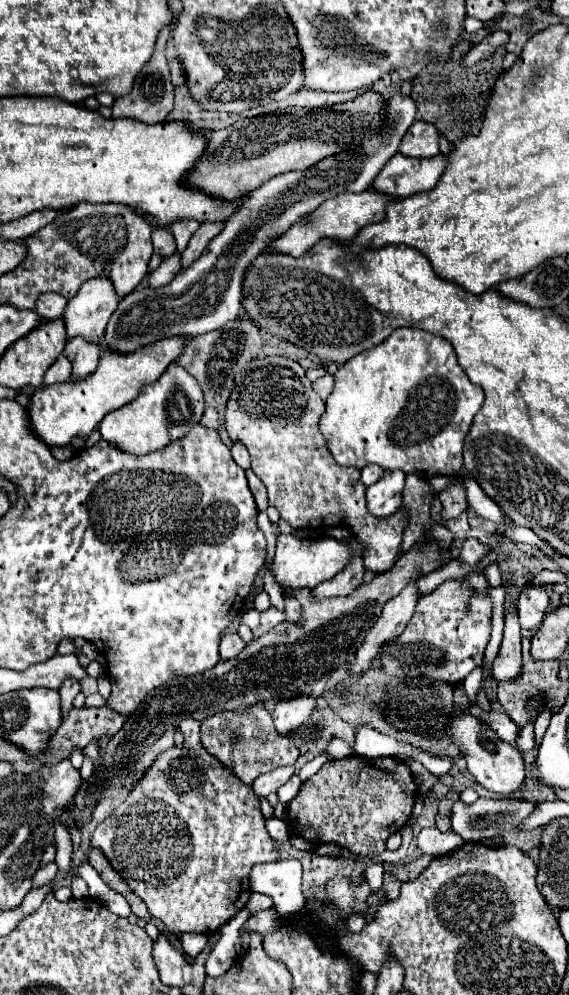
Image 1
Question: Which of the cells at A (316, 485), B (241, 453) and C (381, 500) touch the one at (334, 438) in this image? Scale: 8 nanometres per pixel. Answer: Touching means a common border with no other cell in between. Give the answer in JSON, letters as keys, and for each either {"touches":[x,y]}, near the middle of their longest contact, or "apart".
{"A":{"touches":[326,443]},"B":"apart","C":{"touches":[397,470]}}

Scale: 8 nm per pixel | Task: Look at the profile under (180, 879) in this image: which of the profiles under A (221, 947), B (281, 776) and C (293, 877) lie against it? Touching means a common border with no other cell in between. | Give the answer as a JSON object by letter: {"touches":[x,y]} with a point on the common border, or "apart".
{"A":{"touches":[231,917]},"B":{"touches":[254,793]},"C":{"touches":[254,865]}}

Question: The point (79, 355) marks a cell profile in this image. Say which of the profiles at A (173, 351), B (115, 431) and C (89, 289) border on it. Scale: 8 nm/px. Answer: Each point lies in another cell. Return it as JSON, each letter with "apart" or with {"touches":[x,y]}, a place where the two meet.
{"A":{"touches":[92,371]},"B":"apart","C":{"touches":[84,338]}}

